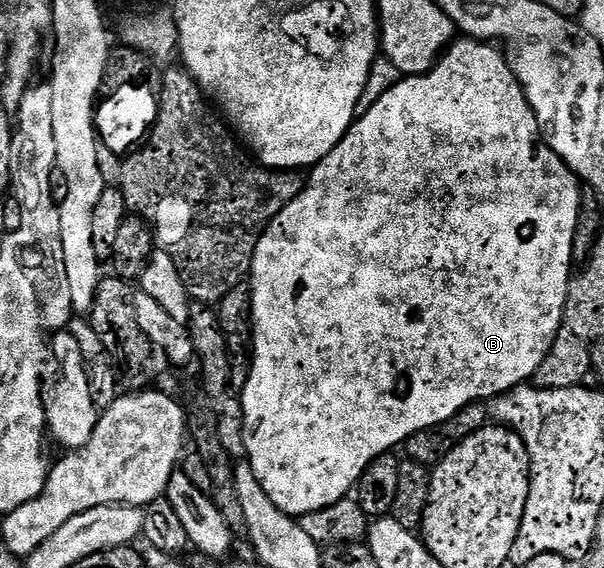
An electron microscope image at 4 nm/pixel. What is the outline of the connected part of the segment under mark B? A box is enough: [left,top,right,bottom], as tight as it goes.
[242,36,581,516]

